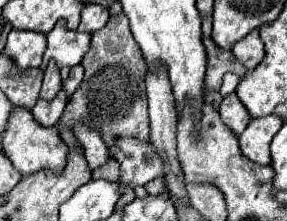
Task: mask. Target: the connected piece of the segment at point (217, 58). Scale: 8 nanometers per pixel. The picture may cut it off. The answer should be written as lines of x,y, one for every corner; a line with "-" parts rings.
204,36
204,48
206,48
206,56
208,56
208,64
206,64
206,78
204,78
204,88
208,92
212,90
218,90
220,84
222,84
222,76
226,72
234,72
234,74
240,74
244,76
246,74
246,68
236,62
234,54
232,52
222,52
210,38

